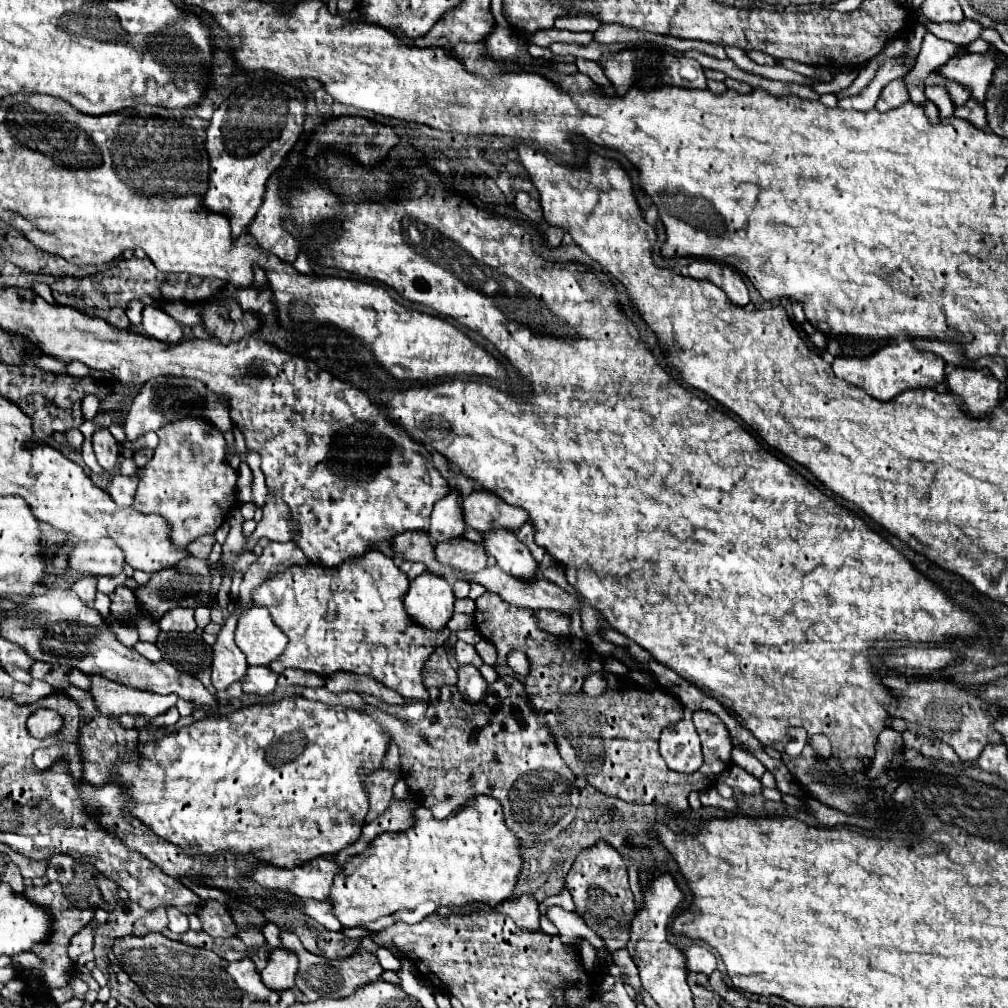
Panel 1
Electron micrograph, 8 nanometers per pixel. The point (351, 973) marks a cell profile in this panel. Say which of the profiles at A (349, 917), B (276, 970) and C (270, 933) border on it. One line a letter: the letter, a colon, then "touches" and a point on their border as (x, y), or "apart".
A: apart
B: touches (297, 963)
C: touches (280, 938)

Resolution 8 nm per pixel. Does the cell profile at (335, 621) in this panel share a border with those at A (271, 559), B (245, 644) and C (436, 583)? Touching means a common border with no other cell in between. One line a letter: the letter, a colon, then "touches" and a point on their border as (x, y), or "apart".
A: touches (269, 578)
B: touches (276, 626)
C: touches (413, 618)

